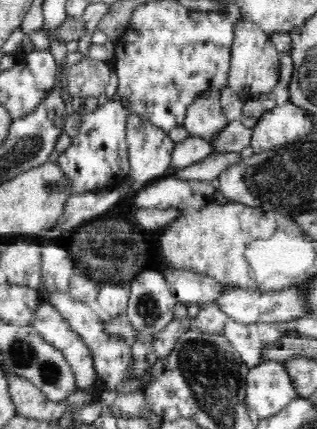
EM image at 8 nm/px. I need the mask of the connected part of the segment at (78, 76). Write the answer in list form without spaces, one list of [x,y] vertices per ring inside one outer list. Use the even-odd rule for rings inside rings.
[[[89,56],[70,66],[68,71],[68,90],[73,96],[96,96],[103,92],[109,82],[108,62]]]

